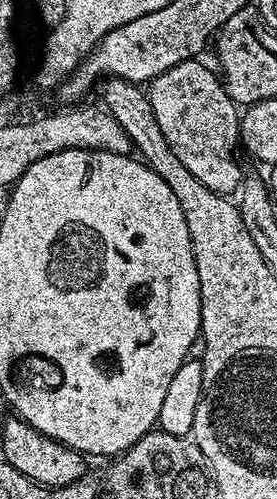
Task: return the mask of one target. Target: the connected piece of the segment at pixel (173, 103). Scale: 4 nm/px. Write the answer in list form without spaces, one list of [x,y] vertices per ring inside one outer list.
[[[188,59],[169,67],[161,75],[149,82],[146,90],[151,101],[153,114],[161,127],[173,155],[189,167],[192,175],[197,175],[209,191],[231,195],[240,188],[245,170],[239,166],[239,157],[235,154],[241,145],[239,135],[240,110],[231,101],[224,89],[224,82],[211,69],[202,65],[202,60]]]

